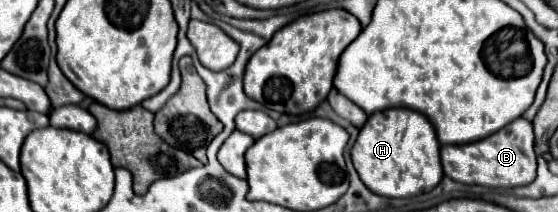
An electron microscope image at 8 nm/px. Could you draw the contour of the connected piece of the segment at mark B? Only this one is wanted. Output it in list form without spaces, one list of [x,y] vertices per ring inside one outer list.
[[[516,118],[496,134],[470,142],[440,148],[444,174],[462,184],[478,184],[488,188],[516,188],[534,182],[536,178],[536,154],[534,154],[534,132],[532,122]]]

